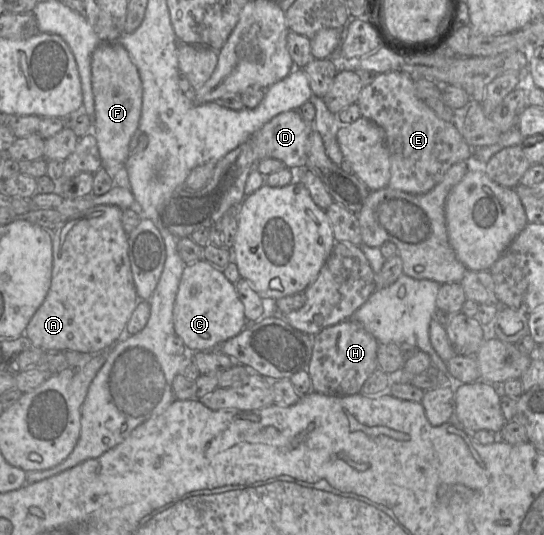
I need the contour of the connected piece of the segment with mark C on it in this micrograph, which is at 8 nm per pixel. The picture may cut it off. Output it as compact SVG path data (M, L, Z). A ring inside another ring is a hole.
M205 260L187 265L183 271L173 308L174 329L188 353L206 351L238 335L248 324L244 305L235 285Z

